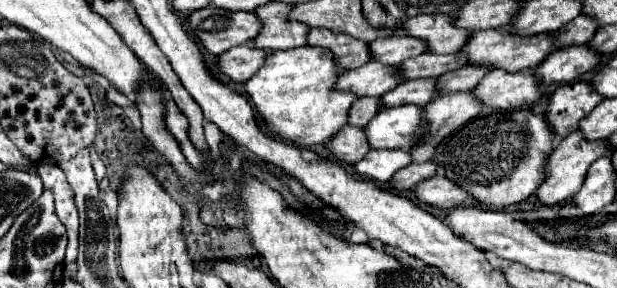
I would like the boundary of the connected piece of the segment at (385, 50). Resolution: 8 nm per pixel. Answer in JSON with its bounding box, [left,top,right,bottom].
[370,35,428,65]

